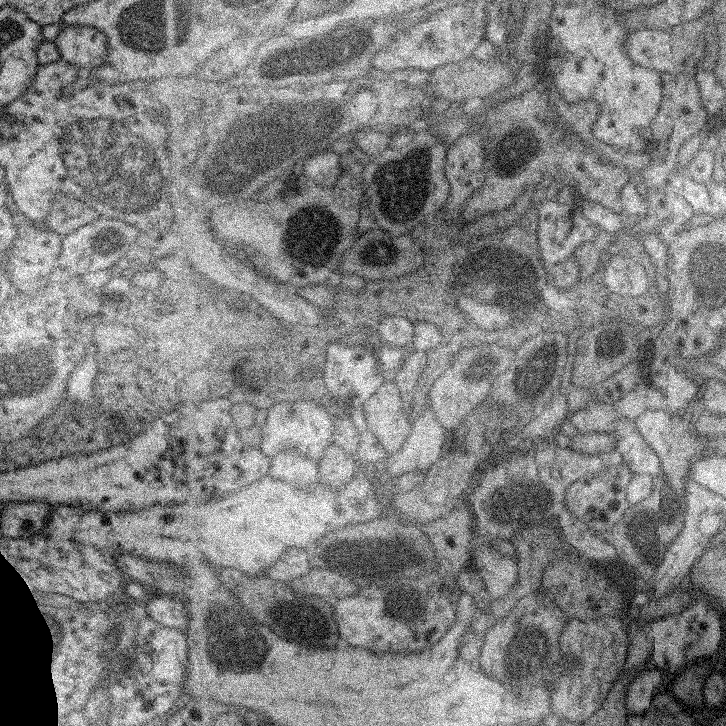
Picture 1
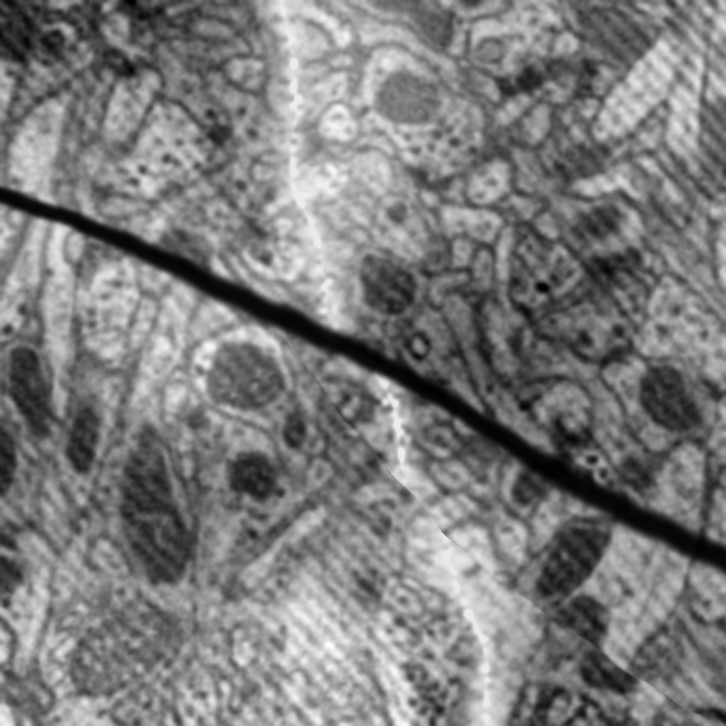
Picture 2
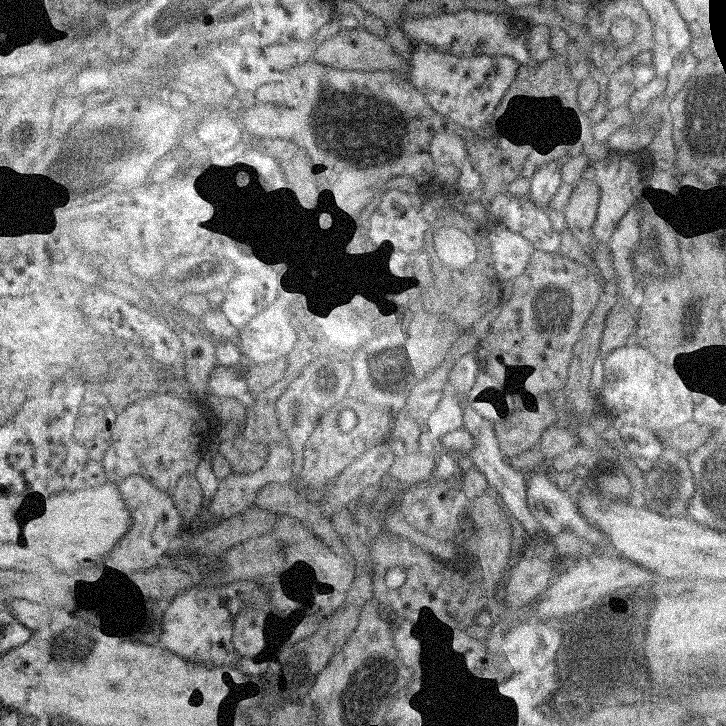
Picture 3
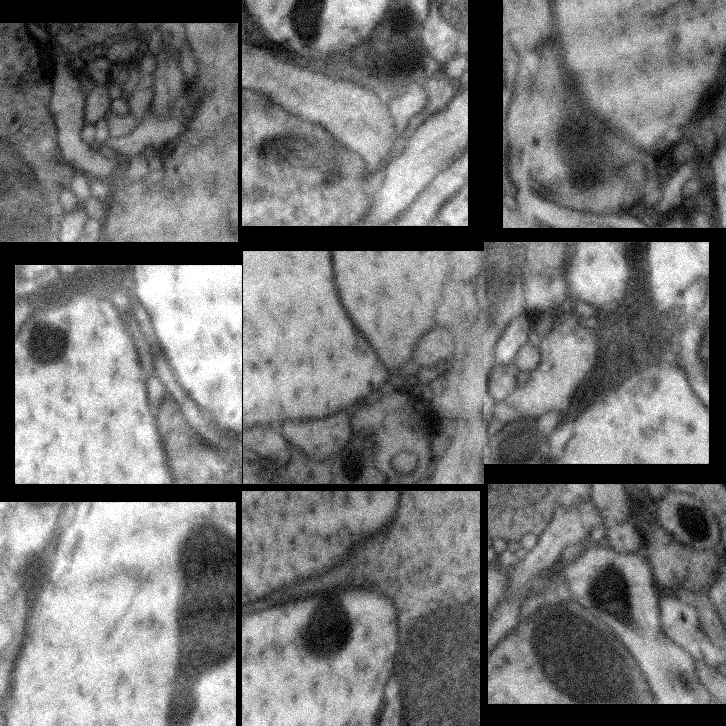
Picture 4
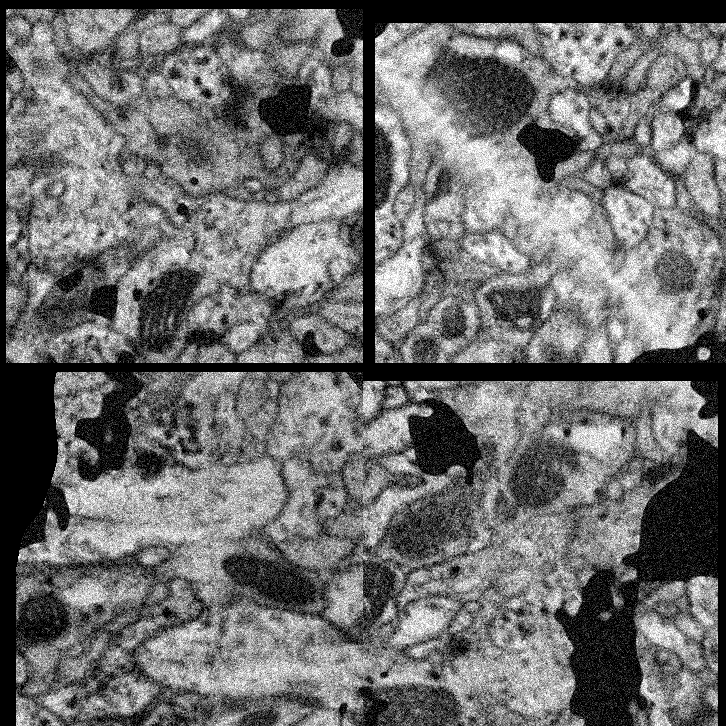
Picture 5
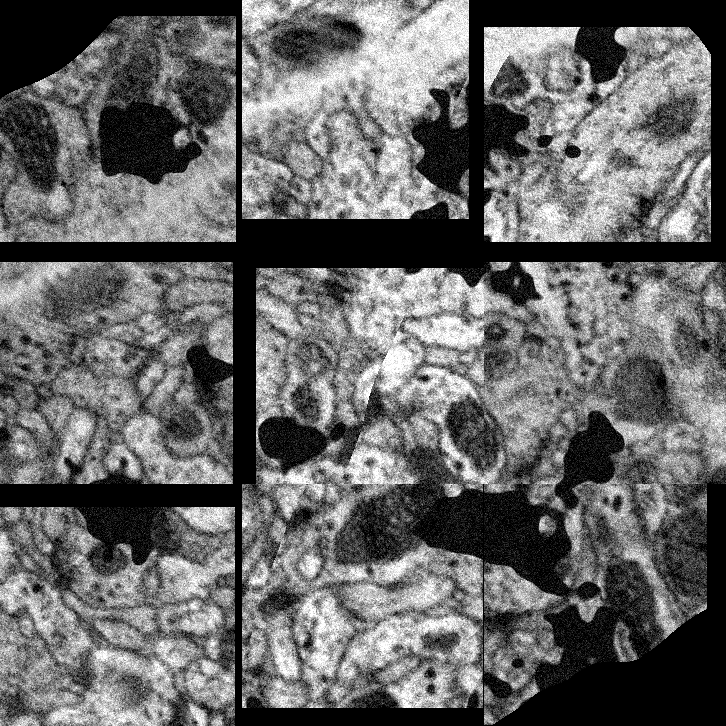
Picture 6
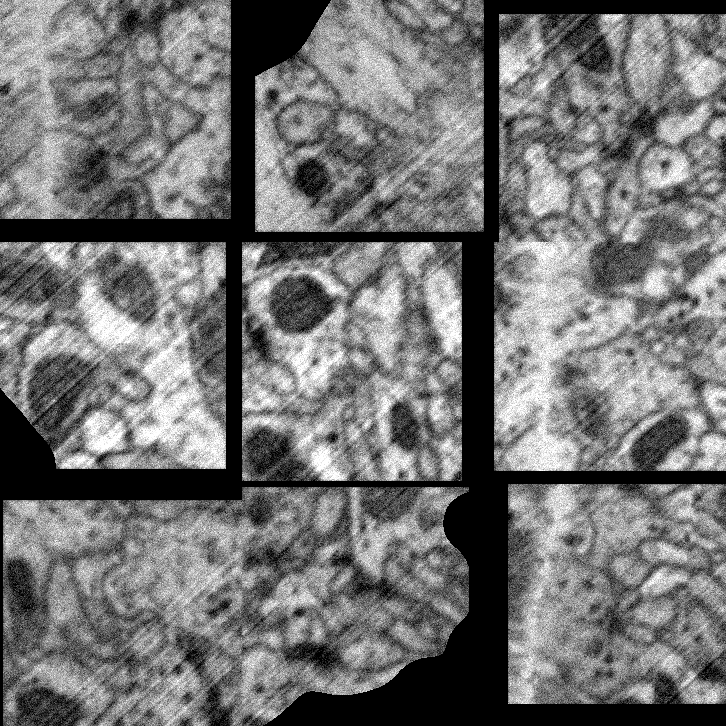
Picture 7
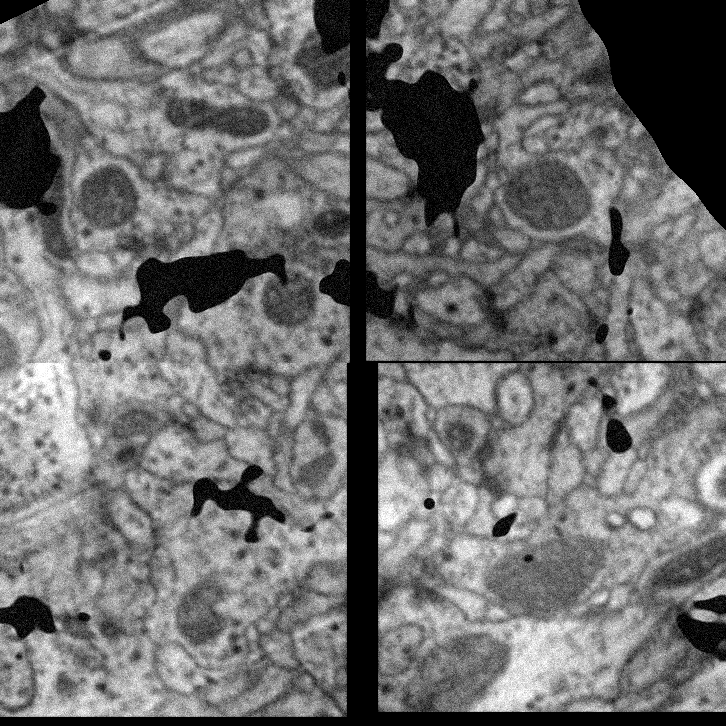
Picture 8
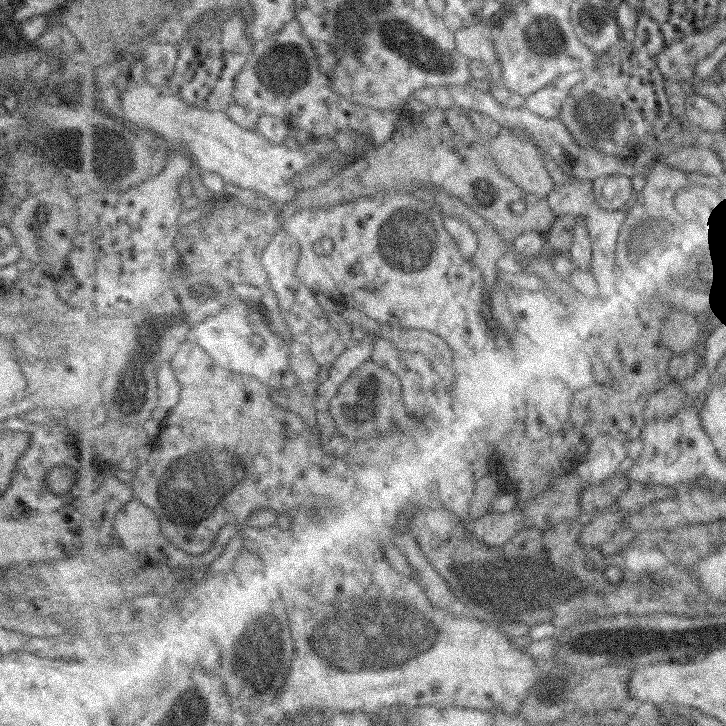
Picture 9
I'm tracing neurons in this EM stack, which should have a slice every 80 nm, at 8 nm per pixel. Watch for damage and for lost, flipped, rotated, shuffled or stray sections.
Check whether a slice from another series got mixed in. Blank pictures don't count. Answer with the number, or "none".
4

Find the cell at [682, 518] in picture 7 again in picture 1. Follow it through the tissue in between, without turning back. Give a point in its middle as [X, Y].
[674, 391]

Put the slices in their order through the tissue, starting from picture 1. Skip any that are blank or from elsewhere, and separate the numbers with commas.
1, 2, 3, 5, 6, 7, 8, 9

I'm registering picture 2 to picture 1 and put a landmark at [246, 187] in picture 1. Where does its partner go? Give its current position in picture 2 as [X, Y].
[186, 524]

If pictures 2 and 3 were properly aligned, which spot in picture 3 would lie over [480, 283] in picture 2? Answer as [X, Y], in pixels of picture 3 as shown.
[416, 465]

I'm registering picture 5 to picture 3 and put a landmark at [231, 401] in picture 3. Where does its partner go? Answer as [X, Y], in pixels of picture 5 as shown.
[703, 707]

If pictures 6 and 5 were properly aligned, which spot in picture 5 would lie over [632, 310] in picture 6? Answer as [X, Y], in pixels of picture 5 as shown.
[531, 577]

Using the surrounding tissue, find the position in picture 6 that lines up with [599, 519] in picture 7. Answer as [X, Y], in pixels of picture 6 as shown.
[115, 379]

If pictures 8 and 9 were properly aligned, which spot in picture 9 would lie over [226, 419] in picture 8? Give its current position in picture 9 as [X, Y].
[295, 329]

